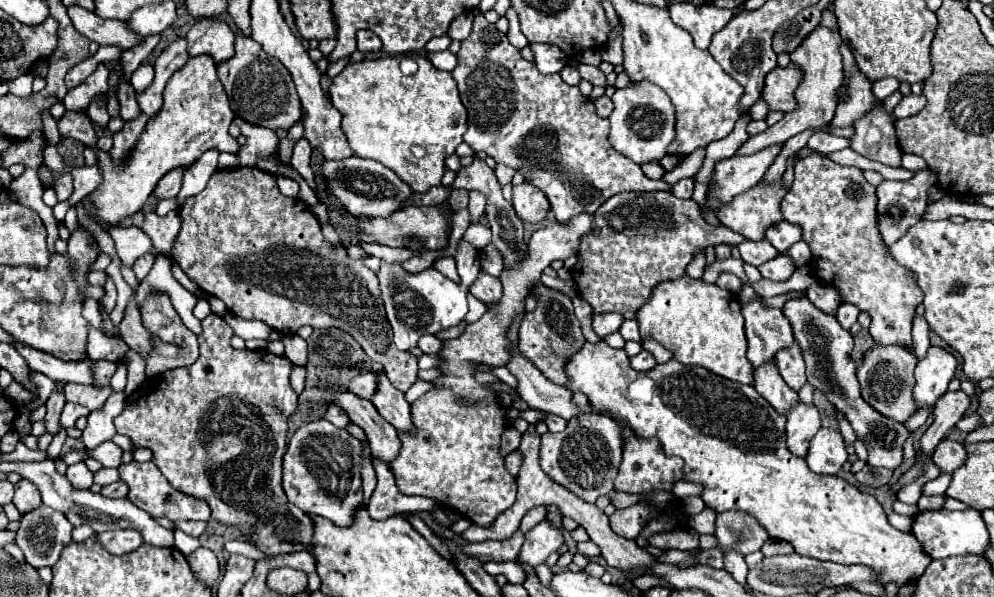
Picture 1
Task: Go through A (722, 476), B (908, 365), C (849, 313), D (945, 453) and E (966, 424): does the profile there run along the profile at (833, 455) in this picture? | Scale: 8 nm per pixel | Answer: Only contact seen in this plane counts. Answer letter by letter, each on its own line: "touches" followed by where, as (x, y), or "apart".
A: touches (815, 471)
B: apart
C: apart
D: apart
E: apart

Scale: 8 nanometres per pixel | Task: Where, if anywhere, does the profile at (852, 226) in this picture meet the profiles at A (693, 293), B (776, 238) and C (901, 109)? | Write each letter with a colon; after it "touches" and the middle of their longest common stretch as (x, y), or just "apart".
A: apart
B: touches (797, 226)
C: apart

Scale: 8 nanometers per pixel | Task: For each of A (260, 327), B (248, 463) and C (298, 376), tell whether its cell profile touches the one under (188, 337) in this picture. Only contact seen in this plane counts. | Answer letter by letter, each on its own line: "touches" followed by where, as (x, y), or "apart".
A: apart
B: touches (198, 351)
C: apart

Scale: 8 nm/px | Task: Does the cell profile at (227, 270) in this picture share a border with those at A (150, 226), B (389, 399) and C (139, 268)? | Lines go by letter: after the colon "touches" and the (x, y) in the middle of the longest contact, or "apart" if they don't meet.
A: touches (178, 230)
B: touches (391, 382)
C: apart

